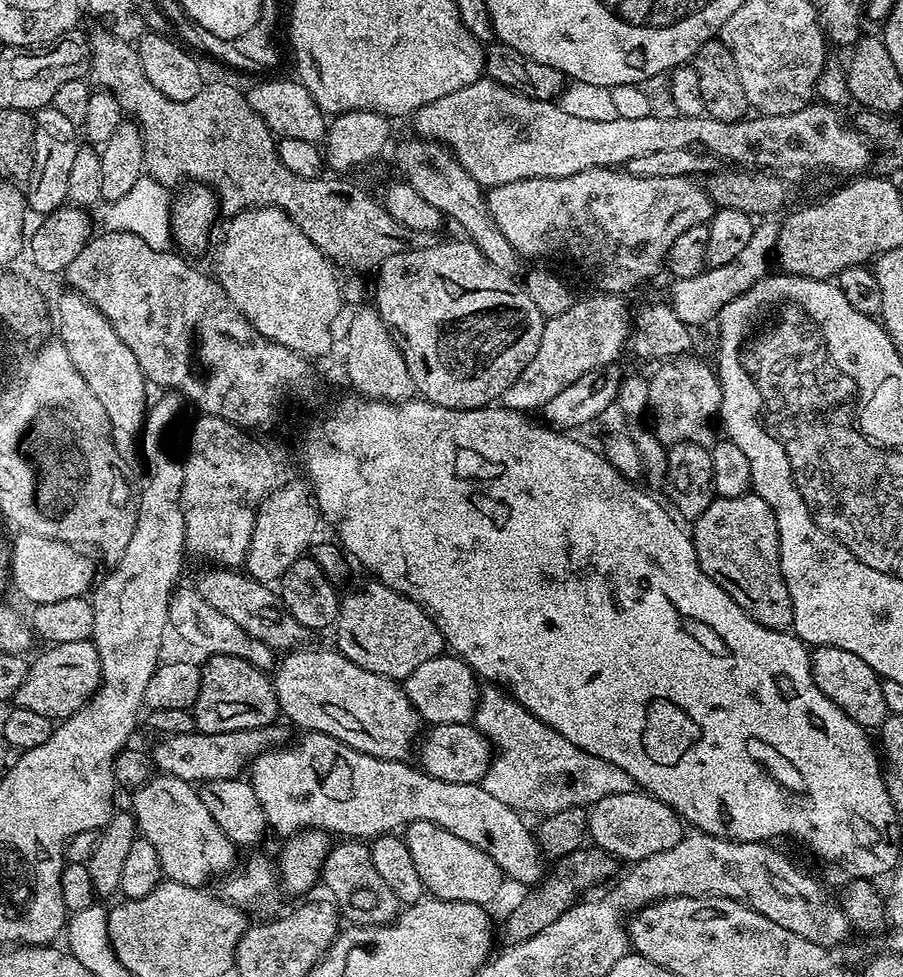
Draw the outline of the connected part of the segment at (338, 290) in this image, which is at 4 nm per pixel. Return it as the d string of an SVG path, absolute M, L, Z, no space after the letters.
M251 208L231 217L228 224L218 256L218 264L216 269L214 269L217 280L223 289L226 290L227 297L234 303L234 306L238 306L242 310L244 316L250 321L252 328L258 330L268 340L276 341L280 345L286 345L287 348L294 349L306 358L326 355L332 346L331 328L340 312L340 308L343 309L344 306L343 287L340 278L336 276L336 272L338 273L337 265L333 264L332 260L320 248L316 247L310 238L302 234L298 230L297 224L280 208Z

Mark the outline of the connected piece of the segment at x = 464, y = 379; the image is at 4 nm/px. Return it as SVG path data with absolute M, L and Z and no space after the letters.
M459 239L452 240L449 244L437 242L426 250L410 250L402 254L394 254L394 258L386 258L386 262L382 262L375 273L377 276L374 306L382 322L386 322L398 350L402 350L402 358L406 358L406 366L410 370L410 378L414 378L417 393L432 404L446 406L450 410L474 410L495 405L503 397L505 390L514 386L518 374L522 374L522 370L530 366L530 358L538 354L538 342L542 342L542 330L546 317L542 310L538 310L538 306L534 306L527 288L517 281L516 285L509 273L498 270L498 266L486 262L486 254L482 254L482 250L478 250L478 246L474 246L471 240Z

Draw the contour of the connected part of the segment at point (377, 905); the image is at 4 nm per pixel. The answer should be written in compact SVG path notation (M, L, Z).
M344 838L336 843L329 847L328 857L324 859L322 884L328 887L329 894L333 896L329 897L334 901L341 917L362 928L392 923L402 905L371 861L371 847L356 838Z

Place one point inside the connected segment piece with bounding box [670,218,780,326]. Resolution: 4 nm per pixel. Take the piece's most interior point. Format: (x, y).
(696, 300)

